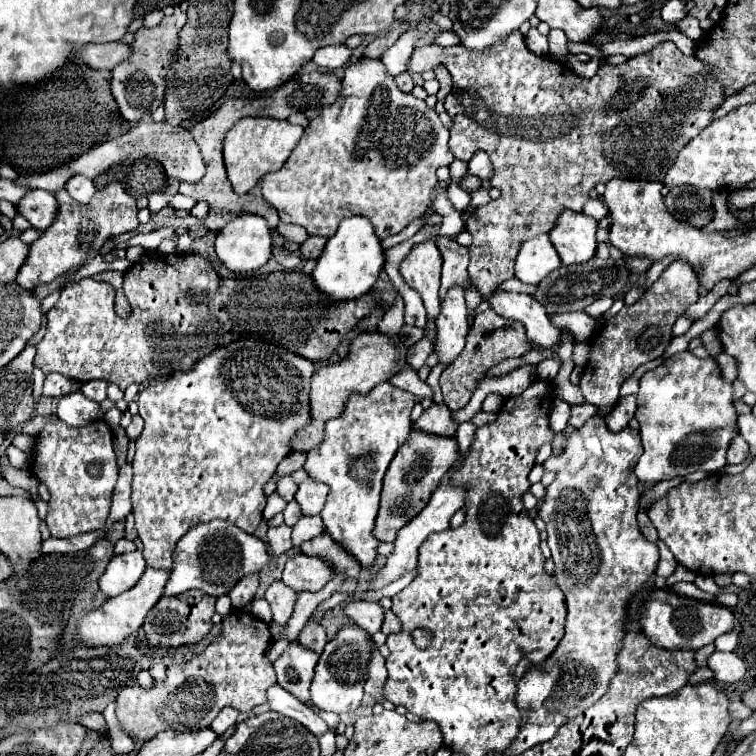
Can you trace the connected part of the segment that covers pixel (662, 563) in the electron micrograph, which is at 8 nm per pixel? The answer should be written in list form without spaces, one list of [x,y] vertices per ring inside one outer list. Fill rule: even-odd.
[[[657,541],[657,547],[659,547],[659,551],[661,551],[661,559],[659,559],[659,565],[657,565],[655,575],[659,575],[659,577],[669,577],[669,575],[673,575],[675,567],[677,567],[677,561],[675,561],[673,553],[669,551],[669,547],[667,547],[663,541]]]

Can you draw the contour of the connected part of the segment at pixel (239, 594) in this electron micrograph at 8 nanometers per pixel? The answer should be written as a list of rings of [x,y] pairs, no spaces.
[[[255,573],[255,575],[249,575],[249,577],[243,577],[243,579],[229,591],[233,607],[235,607],[235,609],[241,609],[241,607],[245,607],[249,601],[253,601],[257,587],[259,587],[259,575],[257,575],[257,573]]]

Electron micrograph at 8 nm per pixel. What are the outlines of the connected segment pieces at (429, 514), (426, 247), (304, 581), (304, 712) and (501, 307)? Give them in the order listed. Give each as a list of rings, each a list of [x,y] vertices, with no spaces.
[[[441,483],[441,485],[435,489],[435,493],[431,495],[431,501],[427,503],[427,507],[425,507],[411,523],[407,523],[407,525],[399,531],[399,535],[397,535],[397,539],[395,539],[395,551],[389,555],[387,565],[385,565],[385,567],[377,573],[377,577],[371,581],[371,587],[373,587],[373,589],[381,589],[381,587],[389,585],[391,581],[399,579],[401,575],[405,575],[405,573],[409,573],[409,571],[413,571],[413,569],[417,567],[417,555],[419,555],[421,543],[423,543],[431,533],[449,529],[449,521],[451,521],[453,513],[459,511],[459,509],[465,505],[465,493],[467,493],[467,485],[453,485],[453,483]]]
[[[423,241],[419,245],[415,245],[411,249],[411,253],[401,261],[401,267],[399,267],[399,273],[401,277],[405,279],[405,283],[419,291],[419,295],[423,297],[423,303],[425,303],[425,309],[427,309],[427,319],[431,323],[435,323],[435,315],[439,315],[439,279],[441,279],[441,253],[437,249],[437,245],[433,241]]]
[[[293,555],[283,571],[283,583],[293,587],[293,591],[319,591],[331,581],[331,565],[309,555]]]
[[[273,685],[267,691],[267,703],[271,711],[277,711],[281,715],[287,715],[295,721],[299,721],[303,727],[307,727],[313,735],[323,735],[329,731],[329,725],[307,705],[303,705],[299,699],[295,699],[291,693],[287,693],[283,687]]]
[[[495,293],[489,297],[489,303],[495,313],[507,319],[521,321],[529,331],[529,341],[535,347],[555,347],[561,339],[561,329],[557,329],[549,317],[545,307],[535,301],[531,295],[523,293]]]

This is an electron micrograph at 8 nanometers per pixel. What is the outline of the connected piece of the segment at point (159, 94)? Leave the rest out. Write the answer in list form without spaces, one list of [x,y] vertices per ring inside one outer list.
[[[175,7],[175,13],[171,17],[163,17],[163,21],[153,27],[141,27],[135,33],[133,39],[133,53],[127,61],[119,63],[113,69],[113,81],[111,81],[111,93],[115,95],[119,113],[123,115],[123,121],[133,123],[139,121],[145,115],[151,115],[165,99],[165,85],[169,69],[173,67],[173,57],[179,47],[179,31],[187,23],[187,15]]]

